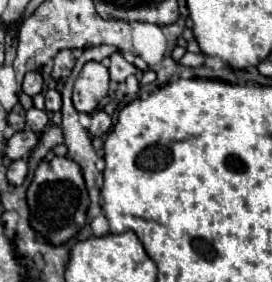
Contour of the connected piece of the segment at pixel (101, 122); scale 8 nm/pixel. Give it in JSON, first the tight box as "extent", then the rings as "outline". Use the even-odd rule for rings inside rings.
{"extent":[88,110,112,138],"outline":[[[98,110],[98,112],[92,114],[92,126],[90,126],[88,132],[90,132],[92,138],[96,138],[96,136],[104,136],[104,134],[108,134],[110,126],[112,126],[112,118],[110,118],[106,112]]]}

